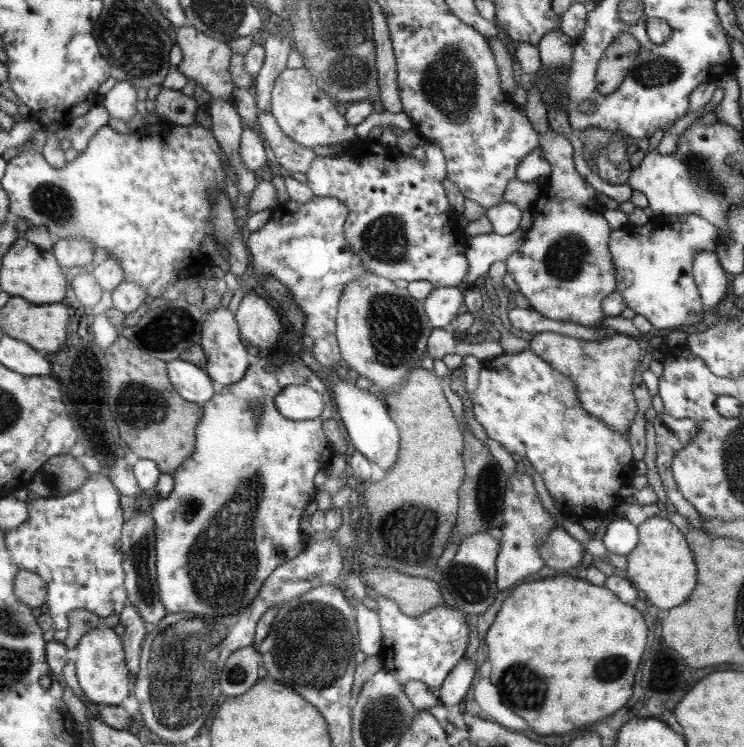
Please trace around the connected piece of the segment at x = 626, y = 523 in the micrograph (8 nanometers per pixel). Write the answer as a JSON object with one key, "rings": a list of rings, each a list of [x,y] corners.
{"rings":[[[614,518],[608,523],[602,540],[610,552],[627,556],[638,546],[639,532],[628,519]]]}

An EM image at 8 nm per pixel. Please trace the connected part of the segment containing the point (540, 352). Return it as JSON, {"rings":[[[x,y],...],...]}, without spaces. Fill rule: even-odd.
{"rings":[[[557,332],[533,335],[529,348],[550,366],[569,377],[578,390],[578,401],[591,416],[622,433],[636,418],[636,400],[632,394],[634,368],[640,362],[640,346],[624,333],[616,332],[602,341],[587,341]]]}

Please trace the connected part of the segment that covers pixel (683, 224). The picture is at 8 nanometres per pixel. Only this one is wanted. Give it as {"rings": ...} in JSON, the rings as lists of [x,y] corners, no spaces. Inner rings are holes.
{"rings":[[[662,214],[649,219],[644,225],[628,222],[610,235],[610,252],[617,266],[617,291],[636,315],[644,316],[654,328],[698,326],[704,314],[704,302],[693,275],[694,259],[700,251],[716,251],[722,233],[717,225],[703,216]]]}

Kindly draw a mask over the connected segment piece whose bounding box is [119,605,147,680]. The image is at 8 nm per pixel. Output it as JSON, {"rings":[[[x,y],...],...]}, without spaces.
{"rings":[[[134,605],[125,607],[119,617],[121,618],[119,623],[125,628],[123,640],[125,641],[126,660],[129,670],[134,674],[134,680],[136,680],[136,674],[140,672],[141,645],[147,636],[146,621],[140,616]]]}

